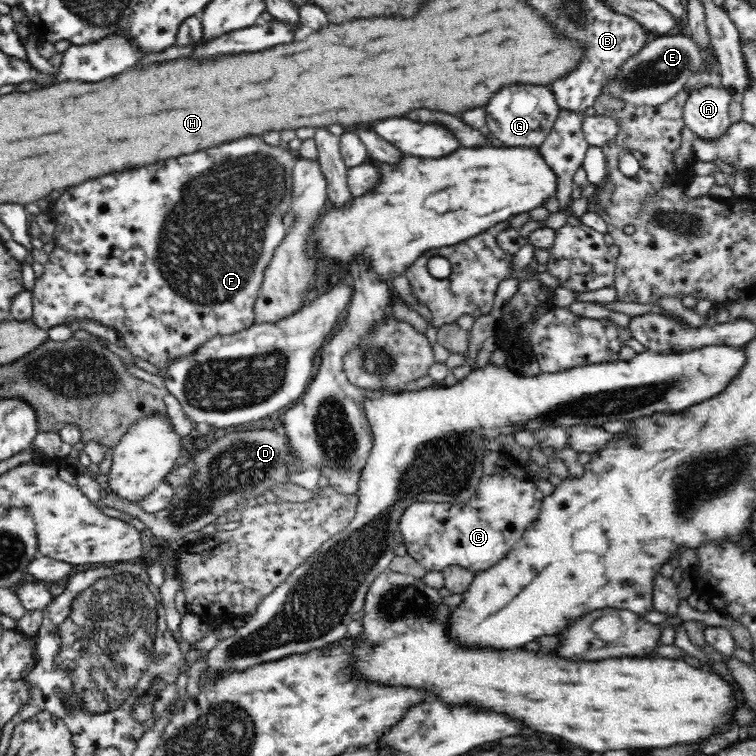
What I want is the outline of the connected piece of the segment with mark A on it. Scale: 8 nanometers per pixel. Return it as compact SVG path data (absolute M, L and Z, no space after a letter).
M724 87L692 89L683 106L685 126L702 139L717 139L730 126L732 92Z

